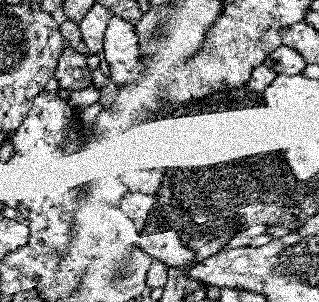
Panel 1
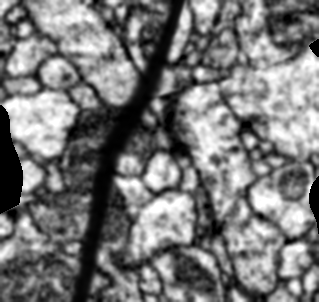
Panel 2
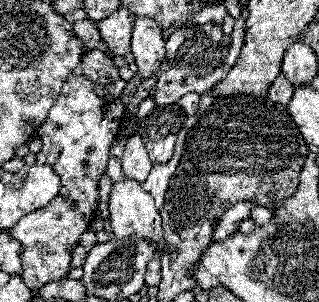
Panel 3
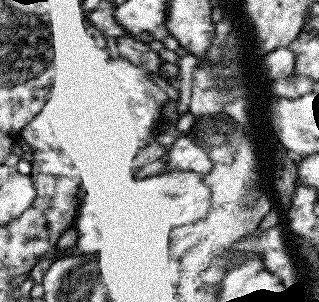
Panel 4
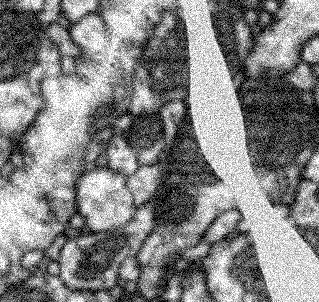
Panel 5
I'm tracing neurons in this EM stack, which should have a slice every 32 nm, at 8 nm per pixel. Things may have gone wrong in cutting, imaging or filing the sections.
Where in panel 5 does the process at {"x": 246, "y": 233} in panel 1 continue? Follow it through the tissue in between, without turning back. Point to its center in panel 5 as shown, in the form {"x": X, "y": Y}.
{"x": 224, "y": 225}

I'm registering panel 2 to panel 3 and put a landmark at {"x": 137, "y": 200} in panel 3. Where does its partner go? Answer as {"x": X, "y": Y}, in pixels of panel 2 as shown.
{"x": 162, "y": 207}

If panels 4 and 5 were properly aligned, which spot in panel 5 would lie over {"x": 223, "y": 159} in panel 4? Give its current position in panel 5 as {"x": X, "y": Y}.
{"x": 147, "y": 161}

